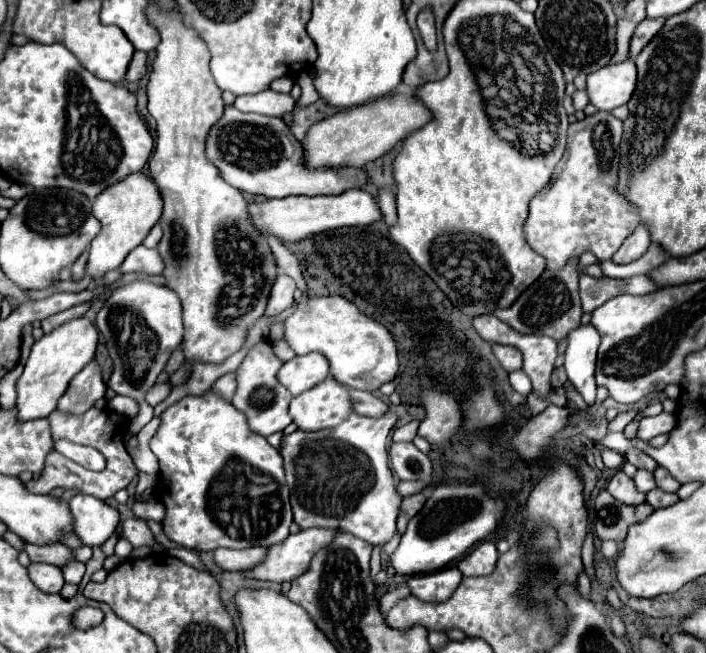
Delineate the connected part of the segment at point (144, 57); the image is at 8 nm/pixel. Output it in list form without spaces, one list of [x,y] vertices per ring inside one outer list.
[[[138,50],[138,52],[134,52],[134,58],[132,58],[130,66],[128,66],[126,80],[128,82],[136,82],[136,80],[140,80],[146,74],[146,70],[148,70],[148,54]]]

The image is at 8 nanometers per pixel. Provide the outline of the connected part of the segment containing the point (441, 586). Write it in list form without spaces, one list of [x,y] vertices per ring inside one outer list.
[[[456,566],[442,568],[430,574],[420,574],[412,576],[406,584],[412,590],[414,596],[418,596],[424,602],[442,602],[450,598],[454,588],[460,584],[462,574],[458,572]]]

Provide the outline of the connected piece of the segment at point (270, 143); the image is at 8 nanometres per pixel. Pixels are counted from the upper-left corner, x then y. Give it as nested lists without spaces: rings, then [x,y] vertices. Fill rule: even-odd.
[[[228,106],[222,118],[206,136],[206,156],[220,170],[222,178],[234,188],[260,194],[266,198],[282,198],[290,194],[338,194],[350,188],[362,188],[366,174],[362,170],[306,170],[302,166],[302,144],[294,138],[282,118],[274,118],[274,126],[262,114],[240,112]]]

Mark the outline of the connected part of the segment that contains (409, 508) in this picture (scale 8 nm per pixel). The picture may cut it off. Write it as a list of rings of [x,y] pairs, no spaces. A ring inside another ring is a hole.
[[[428,492],[412,494],[412,496],[406,496],[406,498],[402,500],[400,514],[398,514],[398,532],[400,532],[400,534],[406,530],[408,520],[420,512],[420,508],[424,506],[424,502],[426,502],[426,500],[428,500]]]

